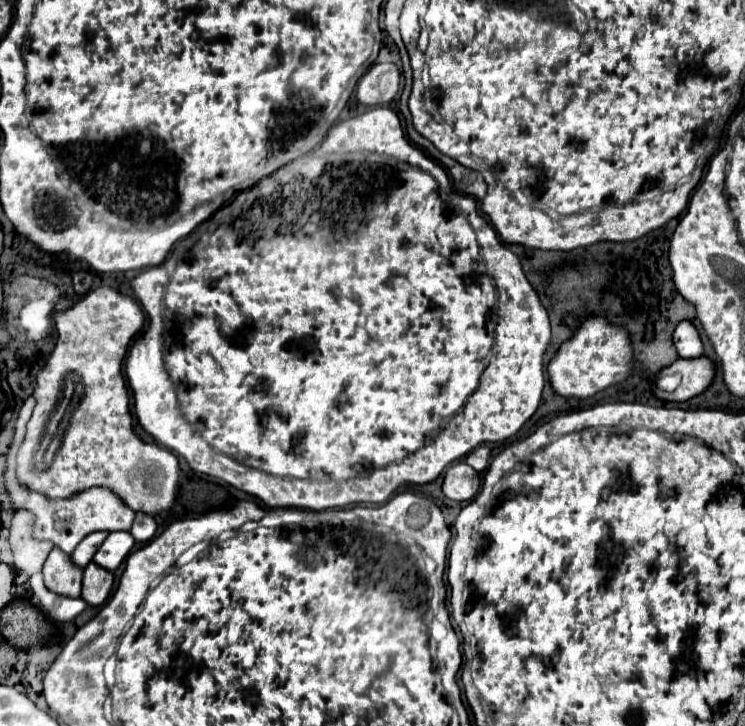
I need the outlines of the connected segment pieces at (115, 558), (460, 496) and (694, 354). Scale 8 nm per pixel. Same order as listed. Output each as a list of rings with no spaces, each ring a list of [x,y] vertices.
[[[114,532],[114,536],[108,536],[104,544],[94,554],[94,564],[106,568],[108,572],[114,572],[122,560],[132,552],[134,538],[130,532]]]
[[[456,462],[444,472],[442,492],[450,500],[472,500],[480,490],[480,476],[466,462]]]
[[[684,320],[674,330],[674,346],[678,350],[678,356],[684,360],[692,360],[702,356],[702,342],[698,336],[698,330],[692,326],[692,322]]]

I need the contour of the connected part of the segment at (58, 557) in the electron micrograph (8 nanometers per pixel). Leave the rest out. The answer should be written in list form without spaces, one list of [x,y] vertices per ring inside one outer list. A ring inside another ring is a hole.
[[[54,548],[48,556],[48,560],[44,562],[42,576],[44,576],[44,586],[50,592],[60,594],[60,596],[68,596],[68,598],[80,596],[82,570],[70,562],[68,554],[58,552],[58,548]]]

